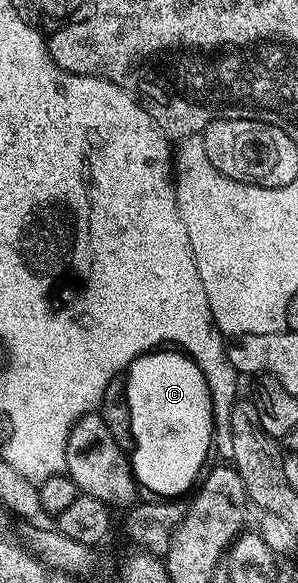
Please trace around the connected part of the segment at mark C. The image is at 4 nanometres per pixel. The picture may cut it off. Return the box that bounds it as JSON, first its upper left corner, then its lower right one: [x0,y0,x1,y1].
[126,350,214,498]

